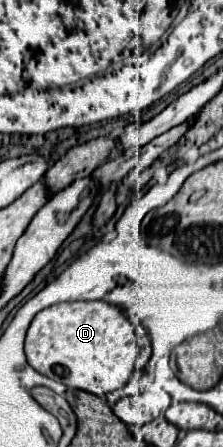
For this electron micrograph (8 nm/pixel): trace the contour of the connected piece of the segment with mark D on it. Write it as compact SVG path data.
M67 301L40 311L32 319L26 335L26 357L38 373L60 381L72 389L90 391L98 397L104 397L106 393L124 387L130 381L132 371L136 369L136 361L147 363L138 346L134 325L118 307L104 301Z

